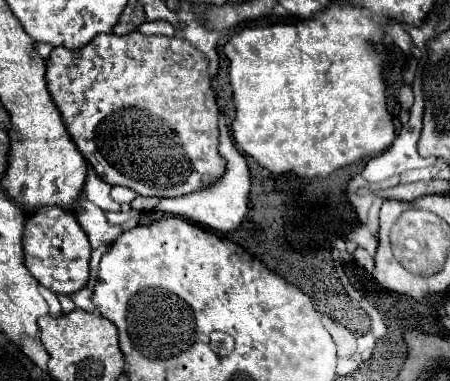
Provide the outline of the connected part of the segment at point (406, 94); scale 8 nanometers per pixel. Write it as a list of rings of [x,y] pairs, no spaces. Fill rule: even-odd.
[[[403,85],[399,91],[398,99],[402,107],[401,109],[409,110],[414,101],[414,95],[411,87],[408,85]]]

